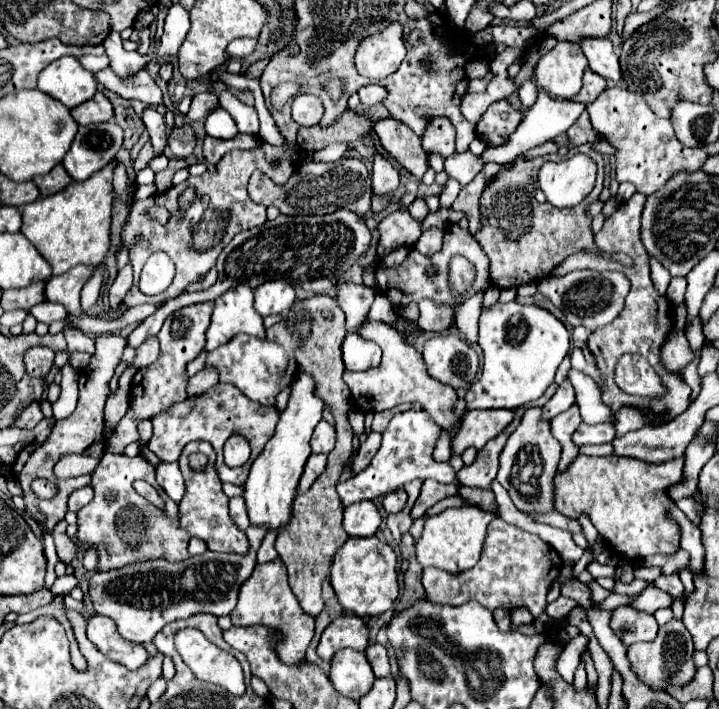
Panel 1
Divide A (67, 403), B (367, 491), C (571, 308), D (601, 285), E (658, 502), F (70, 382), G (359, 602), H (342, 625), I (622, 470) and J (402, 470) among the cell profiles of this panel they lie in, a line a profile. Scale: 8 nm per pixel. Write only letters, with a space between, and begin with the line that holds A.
A F
B J
C D
E I
G
H

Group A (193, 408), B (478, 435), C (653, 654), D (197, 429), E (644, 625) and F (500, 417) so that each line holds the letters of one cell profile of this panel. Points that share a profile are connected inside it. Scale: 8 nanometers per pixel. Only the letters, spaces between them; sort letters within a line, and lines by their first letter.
A D
B F
C
E

